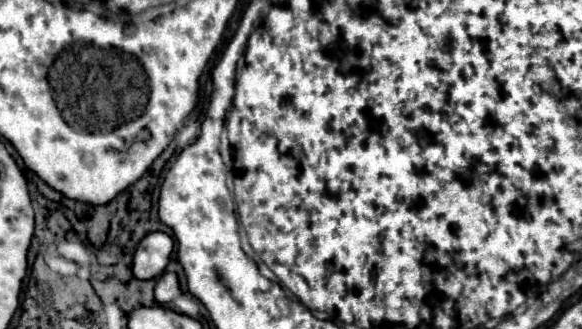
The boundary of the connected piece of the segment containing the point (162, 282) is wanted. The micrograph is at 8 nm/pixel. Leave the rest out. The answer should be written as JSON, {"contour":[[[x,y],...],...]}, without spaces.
{"contour":[[[163,273],[157,279],[155,285],[155,299],[157,303],[171,303],[173,299],[177,299],[181,295],[181,287],[179,287],[179,279],[175,273]]]}

